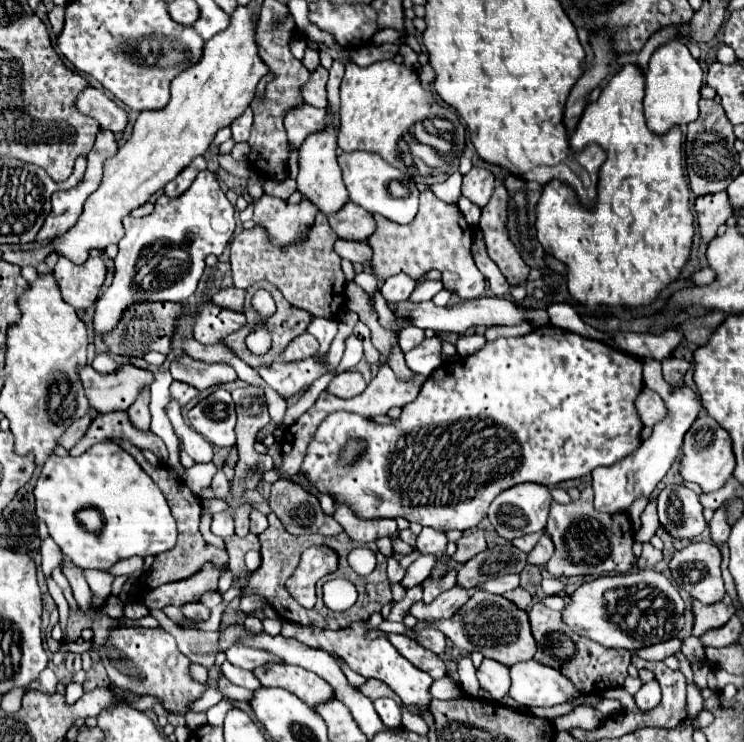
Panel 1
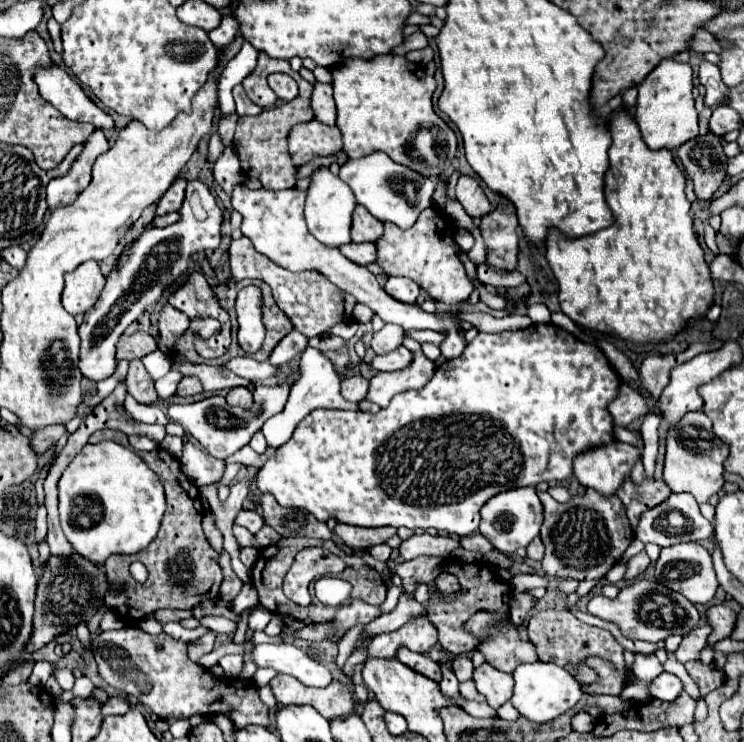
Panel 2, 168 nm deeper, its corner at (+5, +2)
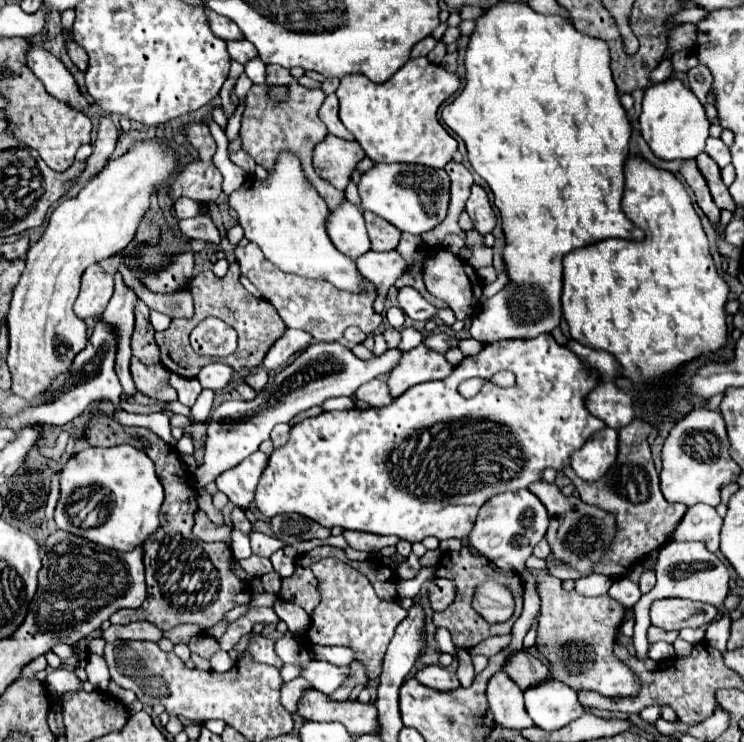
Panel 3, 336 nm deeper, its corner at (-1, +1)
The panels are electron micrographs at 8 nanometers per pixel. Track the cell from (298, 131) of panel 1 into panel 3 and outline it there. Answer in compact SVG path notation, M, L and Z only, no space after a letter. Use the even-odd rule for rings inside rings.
M328 134L314 150L314 168L334 188L346 190L356 164L364 158L358 142L348 142Z

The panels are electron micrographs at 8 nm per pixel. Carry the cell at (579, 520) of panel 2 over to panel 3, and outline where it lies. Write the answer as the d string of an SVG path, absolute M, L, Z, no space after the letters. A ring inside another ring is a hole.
M546 480L534 482L532 486L528 486L528 490L540 498L540 502L546 506L546 510L550 514L550 526L546 532L546 540L548 540L554 556L560 562L570 564L578 572L590 574L592 566L602 558L604 550L608 548L608 544L612 542L612 538L616 534L614 516L596 506L584 504L576 496L564 496L556 484L548 484Z

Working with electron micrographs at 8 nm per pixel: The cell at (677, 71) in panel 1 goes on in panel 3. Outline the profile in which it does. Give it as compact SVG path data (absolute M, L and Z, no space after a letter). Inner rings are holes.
M676 78L646 88L642 114L638 120L642 138L646 140L654 156L660 160L688 160L704 152L710 122L694 92Z

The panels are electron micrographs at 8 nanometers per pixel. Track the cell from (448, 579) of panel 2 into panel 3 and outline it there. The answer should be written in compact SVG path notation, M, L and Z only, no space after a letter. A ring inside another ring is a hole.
M434 578L428 586L428 600L430 600L430 608L434 612L446 610L446 606L450 606L454 602L454 596L456 596L456 588L446 578Z

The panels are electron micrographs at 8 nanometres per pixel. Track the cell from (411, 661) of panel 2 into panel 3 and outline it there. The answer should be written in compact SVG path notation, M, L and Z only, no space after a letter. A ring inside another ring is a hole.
M440 666L424 668L416 674L416 678L418 678L420 684L424 684L432 690L440 690L440 692L450 692L450 690L460 688L460 680L456 678L456 674L440 668Z

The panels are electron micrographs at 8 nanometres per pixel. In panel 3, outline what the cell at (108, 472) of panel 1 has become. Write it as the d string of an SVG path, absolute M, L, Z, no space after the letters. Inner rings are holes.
M84 446L62 464L60 500L56 504L54 522L60 530L74 532L100 546L130 552L136 546L140 546L152 532L156 532L160 524L162 500L162 484L154 472L152 460L146 454L142 454L142 450L136 450L132 446ZM92 510L98 510L98 526L82 528L82 516L86 516Z

